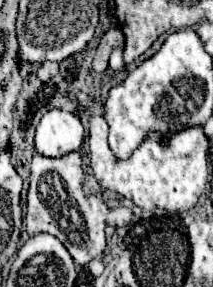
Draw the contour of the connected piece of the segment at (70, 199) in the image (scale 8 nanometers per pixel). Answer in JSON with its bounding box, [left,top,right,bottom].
[26,153,132,269]

